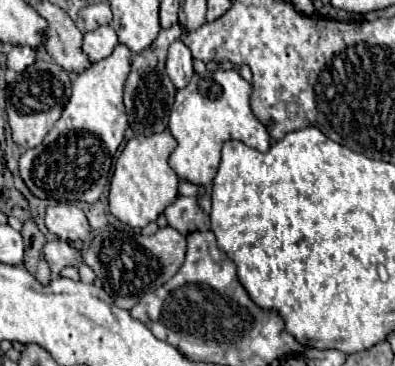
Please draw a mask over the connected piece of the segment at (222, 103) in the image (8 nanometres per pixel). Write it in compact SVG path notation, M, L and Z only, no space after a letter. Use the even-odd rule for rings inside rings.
M215 71L215 73L195 73L185 89L177 91L173 113L169 117L169 131L177 139L177 147L169 157L171 169L179 179L193 185L205 187L213 183L217 175L217 165L221 159L221 147L225 141L241 141L251 149L261 153L269 151L271 137L267 129L255 119L249 107L251 85L239 77L237 71Z

